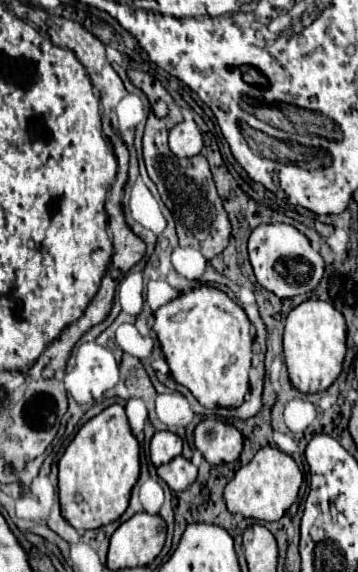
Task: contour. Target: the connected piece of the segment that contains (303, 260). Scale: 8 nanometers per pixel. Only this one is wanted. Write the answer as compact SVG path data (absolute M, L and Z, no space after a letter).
M287 223L255 227L249 237L249 259L259 285L267 291L273 291L277 297L311 293L319 285L325 271L325 261L321 253L311 247L311 241L299 229Z

